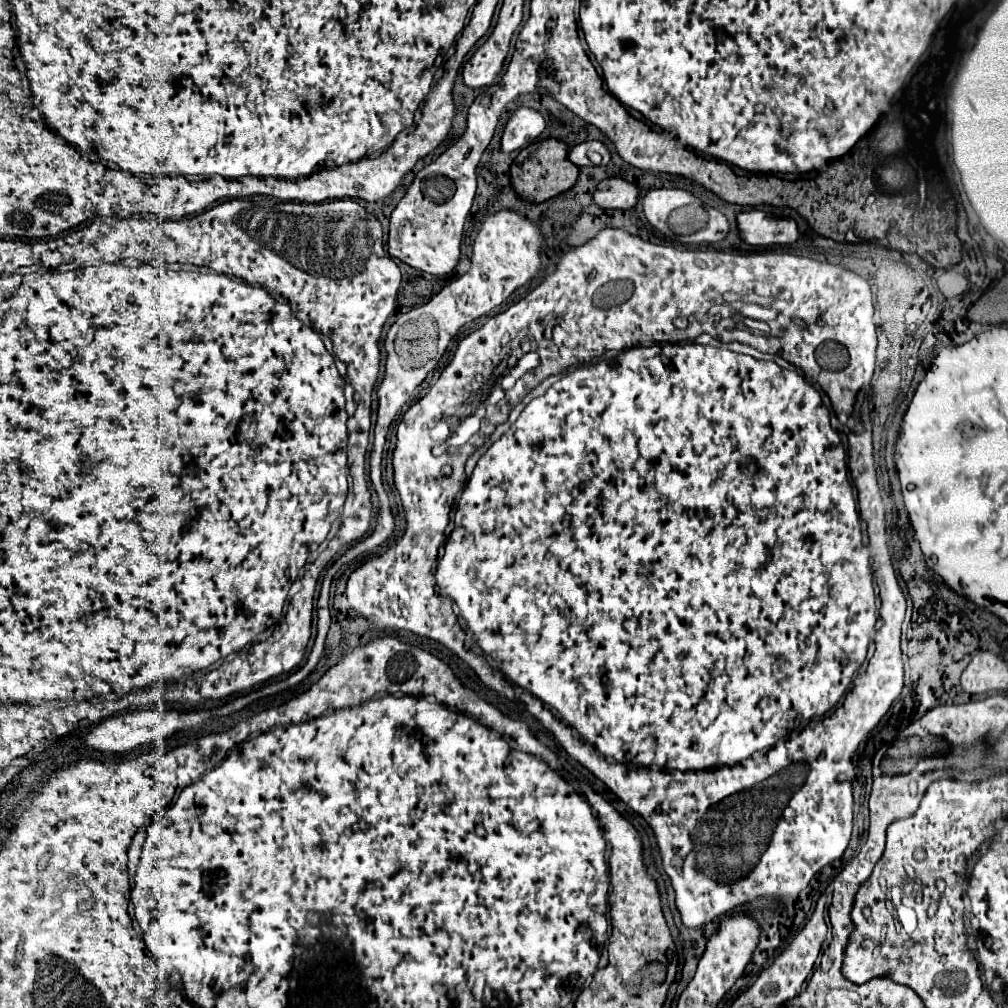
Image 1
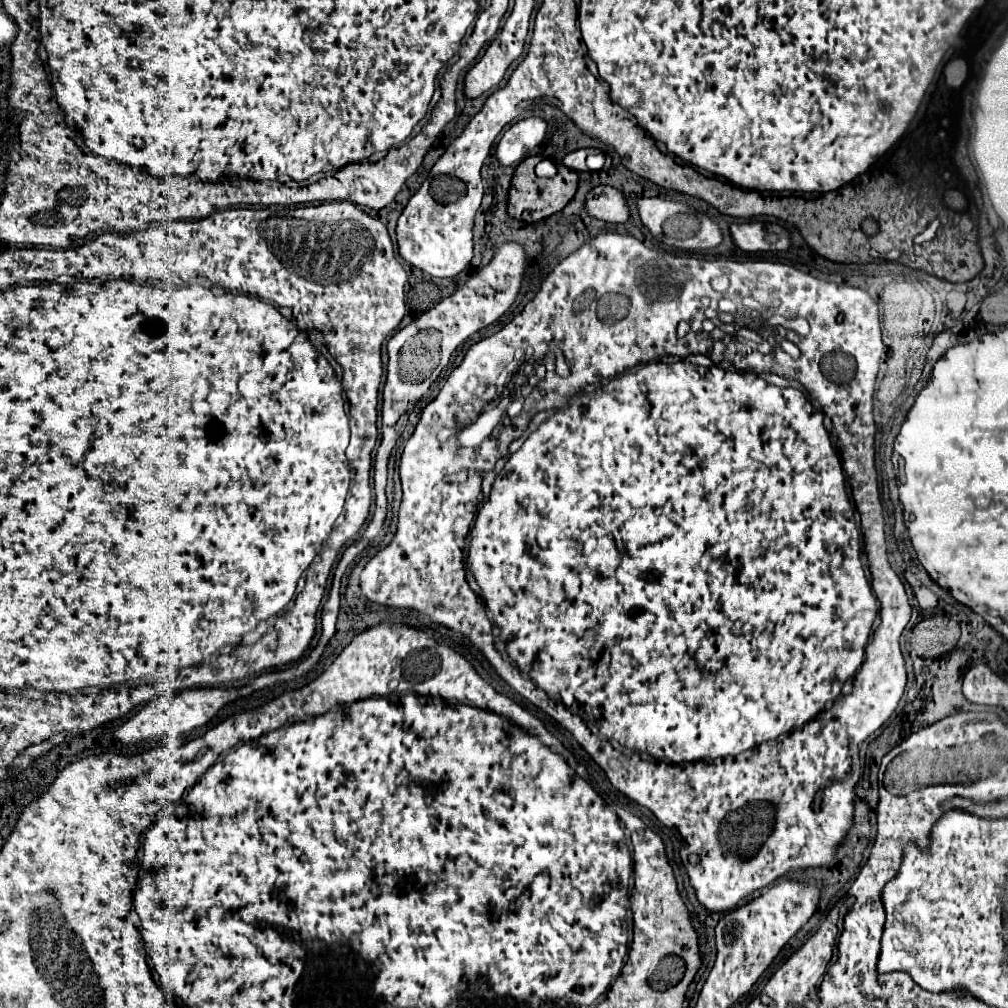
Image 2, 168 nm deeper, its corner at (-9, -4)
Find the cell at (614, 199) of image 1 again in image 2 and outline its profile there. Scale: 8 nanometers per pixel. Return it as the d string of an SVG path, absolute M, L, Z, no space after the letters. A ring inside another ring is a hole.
M597 185L587 193L585 211L591 217L607 223L625 223L629 219L629 209L623 193L609 185Z

